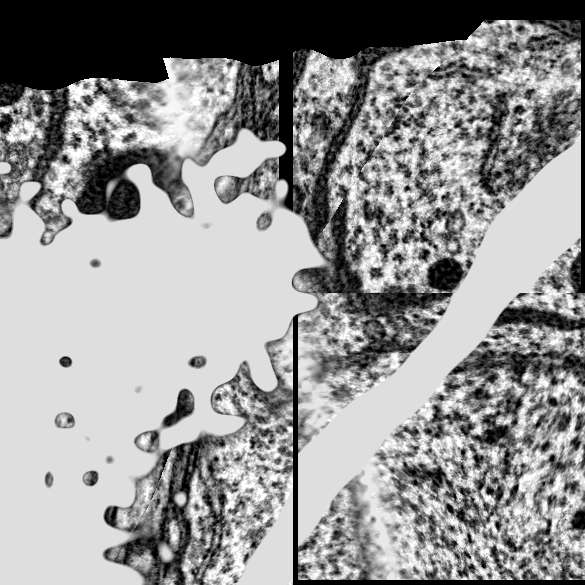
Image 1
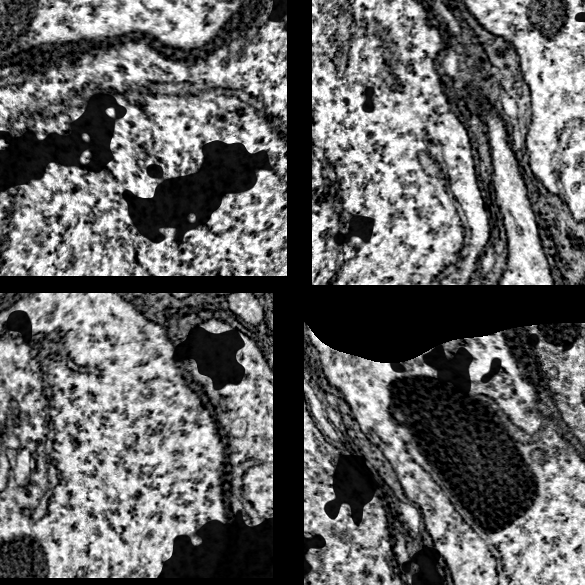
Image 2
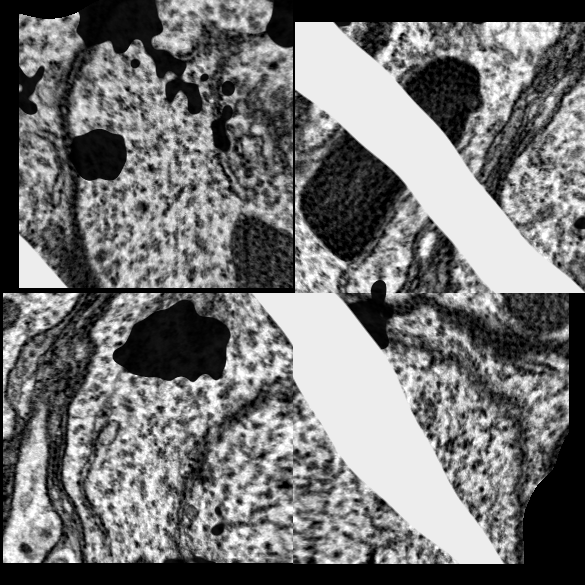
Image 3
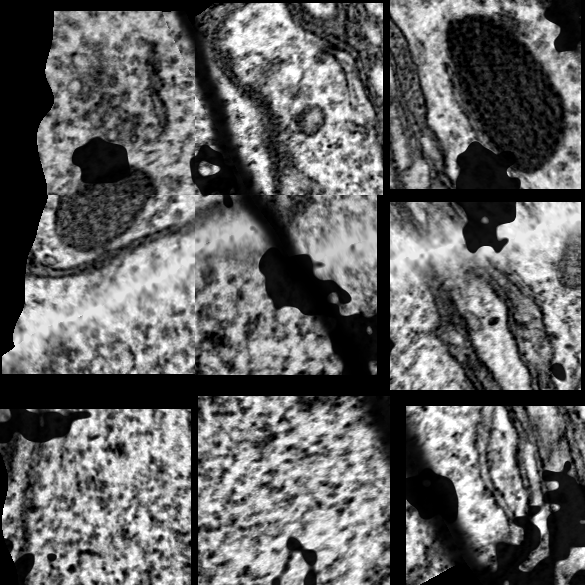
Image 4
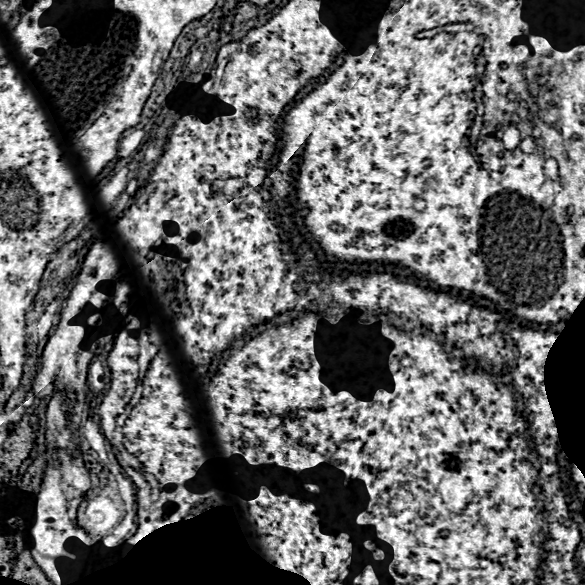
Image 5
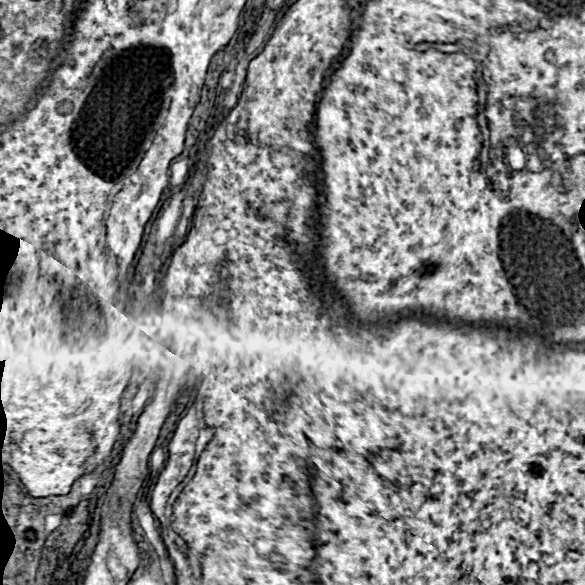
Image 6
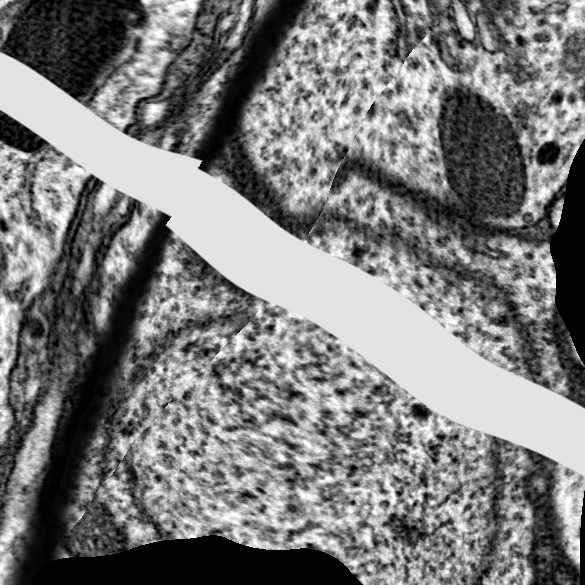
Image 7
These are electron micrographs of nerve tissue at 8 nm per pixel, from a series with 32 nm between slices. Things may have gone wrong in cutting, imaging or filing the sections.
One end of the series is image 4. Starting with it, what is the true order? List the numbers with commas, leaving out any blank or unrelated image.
4, 1, 5, 6, 7, 2, 3

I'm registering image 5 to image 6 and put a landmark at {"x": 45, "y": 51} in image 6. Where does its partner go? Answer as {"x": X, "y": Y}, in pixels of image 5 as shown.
{"x": 4, "y": 3}

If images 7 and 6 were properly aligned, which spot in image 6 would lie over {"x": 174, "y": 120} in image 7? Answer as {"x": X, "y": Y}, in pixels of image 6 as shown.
{"x": 191, "y": 180}

